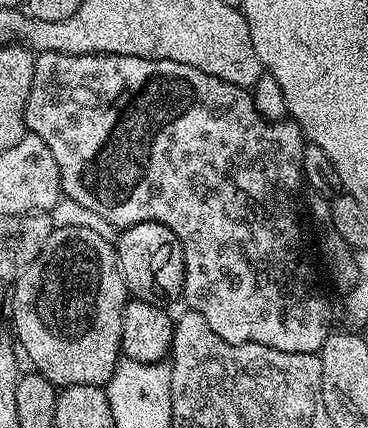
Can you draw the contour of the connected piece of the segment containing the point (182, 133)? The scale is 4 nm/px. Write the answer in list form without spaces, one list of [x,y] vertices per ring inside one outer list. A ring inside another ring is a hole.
[[[41,52],[36,56],[36,61],[34,62],[34,82],[30,82],[30,98],[26,98],[24,103],[24,126],[31,135],[42,138],[42,142],[46,142],[46,146],[50,146],[50,154],[54,154],[54,162],[58,164],[60,190],[65,197],[73,199],[74,202],[80,203],[89,210],[94,210],[95,214],[100,214],[102,218],[106,218],[106,221],[116,225],[120,230],[129,228],[131,224],[141,224],[142,222],[158,222],[162,226],[174,230],[184,255],[184,290],[182,300],[188,303],[185,305],[191,311],[202,314],[202,318],[206,318],[206,326],[210,326],[210,330],[214,330],[214,334],[218,334],[218,338],[222,338],[231,344],[261,344],[262,346],[270,346],[274,350],[293,352],[294,354],[319,353],[320,348],[326,342],[328,333],[333,331],[334,324],[332,324],[332,308],[328,305],[327,298],[320,293],[320,288],[316,285],[315,278],[312,277],[311,266],[304,261],[304,240],[300,237],[300,216],[296,213],[296,199],[300,196],[300,188],[302,189],[300,159],[304,153],[306,141],[304,133],[300,131],[300,126],[295,120],[291,118],[265,120],[262,114],[258,114],[249,89],[239,88],[230,82],[222,82],[222,78],[214,78],[210,74],[206,74],[194,66],[186,66],[182,62],[147,60],[137,56],[106,56],[103,54],[99,56],[59,56],[56,52]]]

